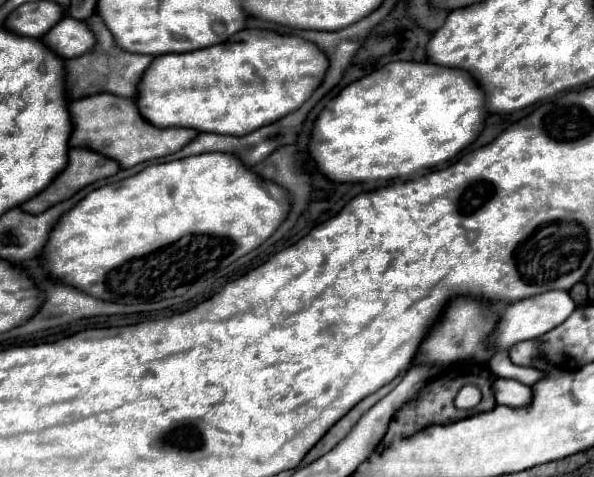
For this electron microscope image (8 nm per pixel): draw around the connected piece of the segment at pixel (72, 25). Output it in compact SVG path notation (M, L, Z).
M63 18L61 22L57 22L57 26L53 26L53 30L49 30L49 34L45 34L41 38L45 42L45 46L49 46L59 58L73 58L73 56L81 56L87 50L93 48L95 38L89 32L89 28L75 20L75 18Z

